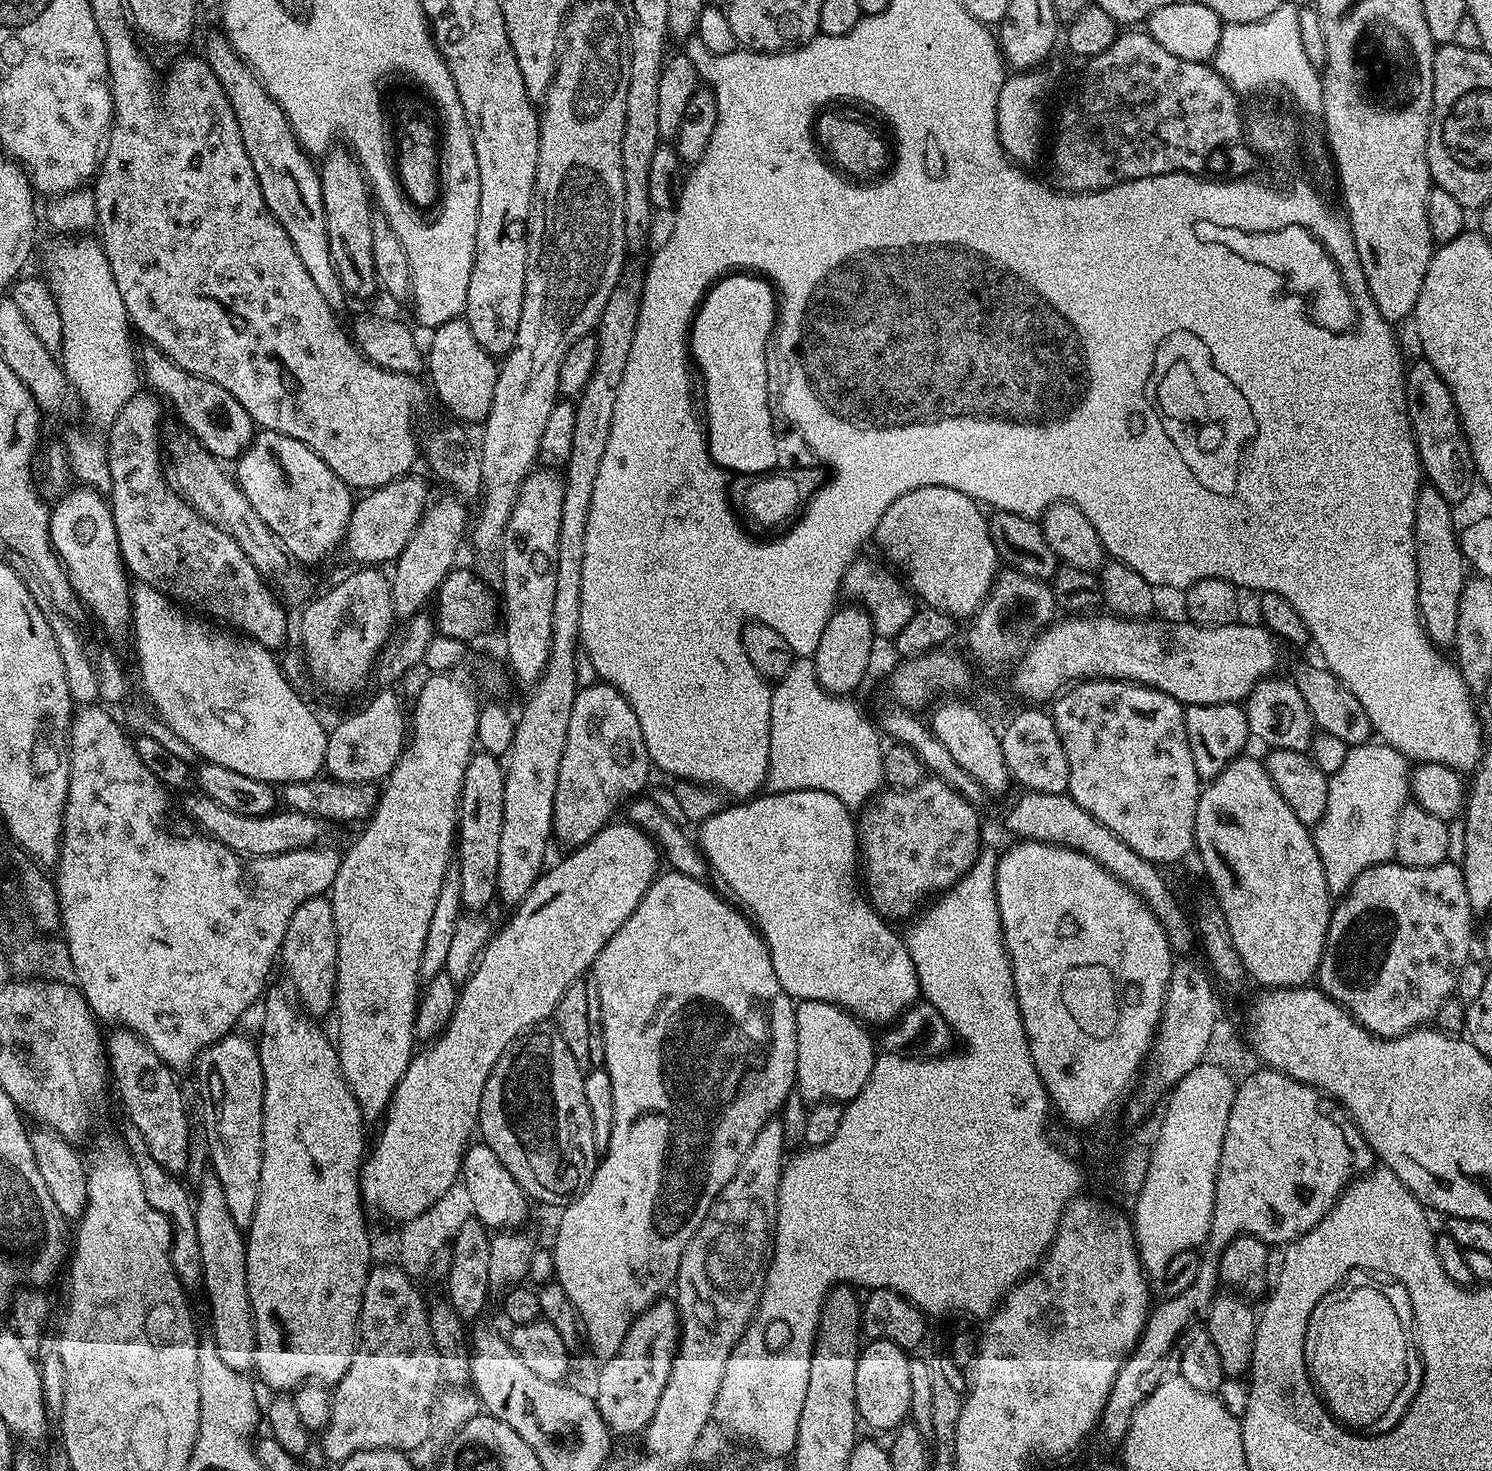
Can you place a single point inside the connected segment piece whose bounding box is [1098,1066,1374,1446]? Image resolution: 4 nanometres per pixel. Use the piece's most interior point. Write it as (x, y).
(1289, 1150)

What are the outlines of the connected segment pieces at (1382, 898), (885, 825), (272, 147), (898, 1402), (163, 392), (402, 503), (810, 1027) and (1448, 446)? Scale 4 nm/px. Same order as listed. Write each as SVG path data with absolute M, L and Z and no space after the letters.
M1395 862L1376 864L1373 868L1368 868L1362 874L1358 874L1358 878L1354 878L1354 882L1349 886L1347 892L1335 901L1330 926L1326 934L1326 942L1324 943L1324 953L1320 959L1320 968L1316 971L1315 979L1318 981L1320 991L1325 992L1353 1020L1360 1023L1365 1030L1371 1032L1374 1036L1385 1038L1404 1036L1413 1028L1435 1021L1438 1006L1442 1006L1442 1002L1453 999L1458 974L1462 970L1462 966L1466 966L1470 962L1471 956L1468 955L1472 952L1472 919L1474 919L1474 913L1470 906L1470 898L1466 898L1463 867L1459 863L1452 863L1445 862L1438 866L1426 866L1425 868L1407 868Z
M926 778L913 788L884 791L873 795L858 816L858 852L862 857L862 876L868 879L866 896L872 907L889 921L907 921L921 911L925 901L947 892L976 865L982 847L980 816L973 801L939 778Z
M217 34L209 38L206 59L222 90L226 90L230 98L230 106L238 118L238 130L242 134L242 146L246 146L246 154L250 154L250 162L254 166L254 174L260 183L266 206L272 211L282 230L286 230L290 242L294 242L294 250L298 250L298 258L302 258L302 266L306 266L306 271L314 281L314 286L318 286L322 298L326 298L331 308L340 310L344 303L349 303L350 297L344 291L330 258L320 174L317 165L312 165L313 157L296 141L292 122L286 118L278 102L270 98L248 63L235 52L227 36Z
M868 1340L861 1347L854 1370L856 1414L872 1428L891 1433L910 1416L910 1356L894 1342Z
M151 346L145 347L145 349L145 352L143 353L141 351L138 356L138 364L139 367L142 369L143 383L145 380L145 382L148 383L150 387L152 387L149 389L151 389L151 391L155 393L155 395L159 396L161 401L163 401L163 403L167 405L167 407L171 409L171 411L172 408L174 411L176 411L177 418L185 424L181 425L183 425L183 427L187 429L187 431L191 433L191 435L195 436L197 442L199 442L200 445L202 445L203 448L205 448L207 452L211 454L211 456L216 457L216 459L221 462L235 462L239 460L240 455L243 454L243 452L245 452L246 449L249 448L249 446L251 446L252 437L254 435L254 425L252 419L250 418L250 414L246 414L246 410L242 410L242 402L238 402L238 398L234 398L234 394L230 394L230 390L222 390L222 386L218 386L218 382L210 382L206 378L202 378L201 376L195 376L194 374L190 374L186 370L182 370L180 367L178 367L178 365L175 364L173 360L171 360L171 358L165 356L164 353L160 351L160 349Z
M417 474L401 476L399 480L391 480L389 484L383 484L380 488L371 489L367 494L355 501L352 505L352 517L348 520L348 531L342 541L343 547L348 547L348 556L357 560L360 566L380 566L383 560L395 561L400 552L406 546L406 542L412 537L412 531L418 526L420 517L424 515L424 509L429 503L428 484Z
M801 1000L796 1004L796 1092L808 1104L847 1102L857 1096L869 1080L877 1051L871 1036L852 1014L821 1000Z
M1417 358L1407 365L1404 373L1404 393L1408 403L1408 421L1412 424L1412 439L1416 442L1416 452L1420 455L1420 466L1427 483L1446 502L1459 506L1472 492L1474 469L1472 451L1468 439L1464 437L1464 427L1460 425L1460 415L1454 398L1438 370L1429 360Z

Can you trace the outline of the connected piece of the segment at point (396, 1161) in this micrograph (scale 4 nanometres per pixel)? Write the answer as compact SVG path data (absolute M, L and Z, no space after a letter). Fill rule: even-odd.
M609 822L605 824L601 832L594 834L594 838L590 838L586 843L581 844L579 848L571 849L567 853L568 857L565 860L558 861L552 869L549 867L540 873L540 876L531 886L530 892L526 894L524 900L511 913L510 916L513 916L505 922L504 929L500 933L497 931L485 945L484 951L480 953L472 975L463 982L462 987L459 989L456 1005L454 1006L454 1014L450 1018L450 1022L444 1027L443 1032L435 1040L431 1041L430 1047L421 1047L424 1049L421 1052L419 1049L413 1055L412 1061L406 1066L406 1074L402 1074L402 1078L396 1083L396 1089L392 1095L392 1103L388 1105L388 1110L382 1117L384 1125L380 1128L380 1137L377 1138L376 1145L373 1148L371 1145L370 1151L362 1161L360 1170L360 1199L365 1213L371 1219L373 1216L376 1220L393 1220L396 1226L403 1226L408 1221L418 1218L427 1208L434 1206L442 1198L442 1194L446 1193L450 1186L461 1179L464 1167L464 1150L468 1147L478 1128L482 1090L484 1089L484 1084L490 1078L492 1068L498 1062L498 1058L518 1037L523 1036L525 1032L537 1026L543 1025L547 1021L544 1019L547 1016L549 1019L555 1013L558 1002L566 990L566 986L570 986L570 982L581 979L585 975L584 971L587 968L589 971L595 965L598 954L604 949L606 942L610 942L610 938L614 938L614 934L618 934L618 930L626 922L626 918L630 918L630 914L634 914L638 902L642 902L646 890L658 875L656 867L662 864L661 850L657 847L655 839L639 826L629 822L616 823Z

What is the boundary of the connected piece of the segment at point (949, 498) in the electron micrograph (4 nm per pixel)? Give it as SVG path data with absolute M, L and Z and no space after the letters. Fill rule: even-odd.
M926 486L910 490L895 500L886 514L882 514L882 522L878 522L876 527L874 544L880 547L881 554L885 556L883 559L902 573L907 587L921 601L924 599L927 607L938 608L941 613L957 618L971 617L987 599L998 571L998 553L990 538L988 516L980 511L982 508L977 501L953 488Z

